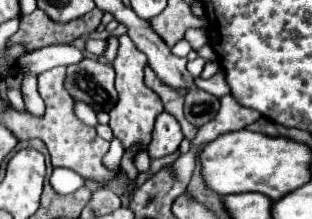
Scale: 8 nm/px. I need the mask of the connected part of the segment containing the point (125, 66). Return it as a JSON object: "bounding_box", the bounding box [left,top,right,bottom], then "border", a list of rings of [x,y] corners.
{"bounding_box":[109,35,161,149],"border":[[[121,35],[119,37],[119,53],[117,53],[115,61],[113,61],[113,69],[117,73],[115,87],[117,87],[117,93],[119,93],[119,101],[109,111],[109,115],[111,115],[109,127],[113,129],[113,135],[117,139],[121,139],[125,149],[131,147],[133,143],[141,143],[141,149],[147,149],[147,143],[151,141],[153,123],[155,123],[157,115],[161,113],[161,99],[143,81],[145,65],[147,65],[147,57],[133,45],[129,35]]]}

